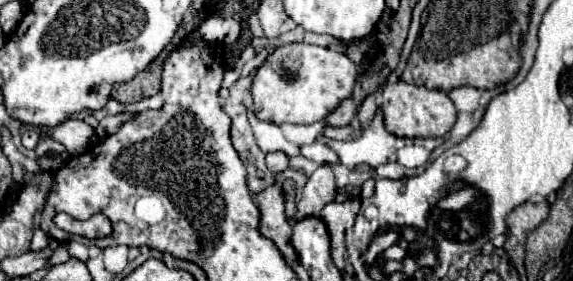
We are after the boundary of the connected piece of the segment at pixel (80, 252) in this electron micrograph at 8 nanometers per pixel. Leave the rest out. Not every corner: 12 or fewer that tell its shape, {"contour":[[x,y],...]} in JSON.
{"contour":[[65,242],[71,256],[87,260],[87,246]]}

